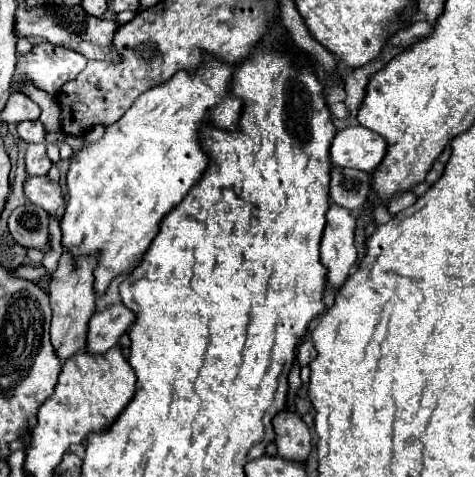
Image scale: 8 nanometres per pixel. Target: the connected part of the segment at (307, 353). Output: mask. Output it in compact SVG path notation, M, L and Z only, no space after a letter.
M306 339L306 341L298 347L298 363L300 363L300 365L308 365L314 357L316 357L316 349L314 349L314 345L312 345L312 339Z

